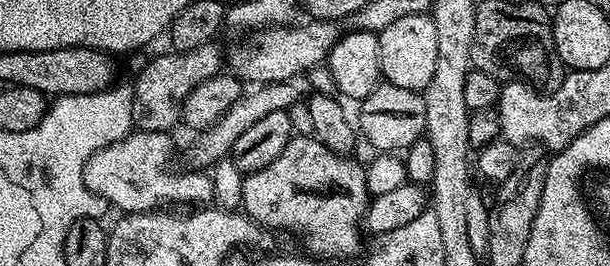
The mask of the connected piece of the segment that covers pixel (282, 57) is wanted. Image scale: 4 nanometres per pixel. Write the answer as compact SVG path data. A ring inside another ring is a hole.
M311 20L310 25L295 24L293 27L267 27L251 32L250 37L238 46L231 47L230 65L235 77L243 82L255 81L261 87L276 81L293 82L294 77L309 74L312 67L323 64L329 58L332 47L344 32L337 21Z

